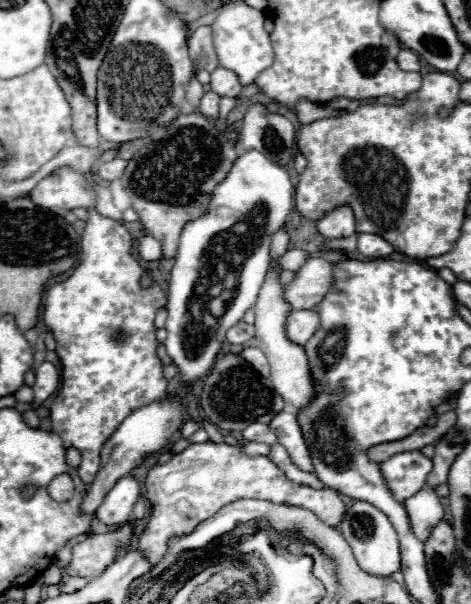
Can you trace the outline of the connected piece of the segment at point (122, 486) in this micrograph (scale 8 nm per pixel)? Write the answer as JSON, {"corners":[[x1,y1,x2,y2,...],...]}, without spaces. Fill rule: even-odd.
{"corners":[[124,476,104,496,104,502,96,510,96,518,104,524,120,526,130,518,138,498,140,498,140,482,134,476]]}

